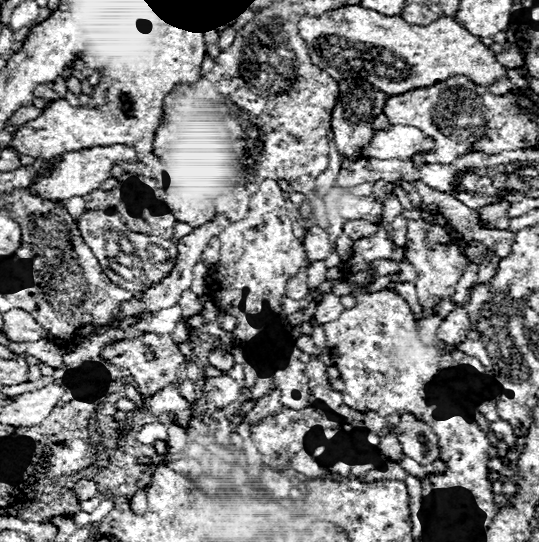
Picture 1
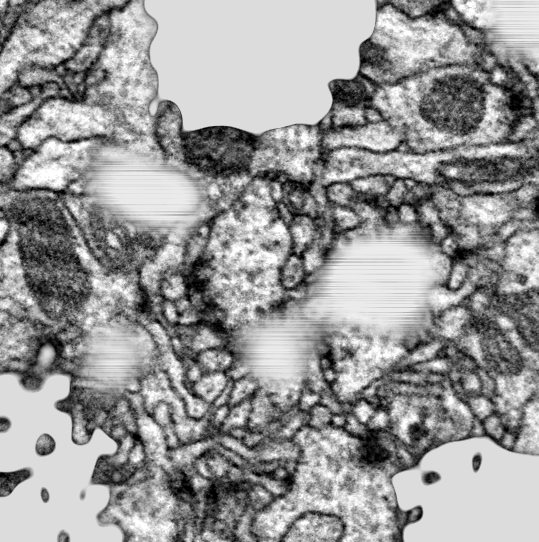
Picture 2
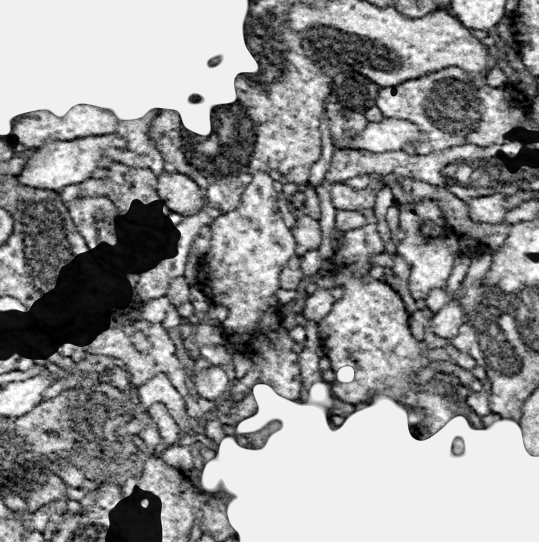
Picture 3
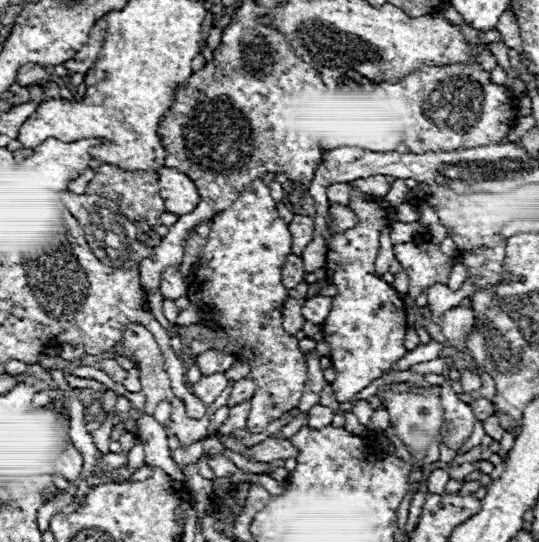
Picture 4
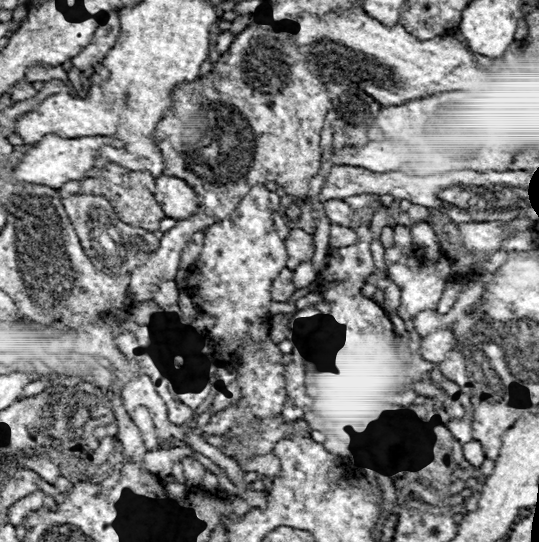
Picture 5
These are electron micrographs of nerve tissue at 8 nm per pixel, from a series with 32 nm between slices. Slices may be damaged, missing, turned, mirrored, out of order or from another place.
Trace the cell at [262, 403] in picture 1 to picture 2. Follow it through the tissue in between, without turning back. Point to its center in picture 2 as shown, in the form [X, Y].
[239, 415]

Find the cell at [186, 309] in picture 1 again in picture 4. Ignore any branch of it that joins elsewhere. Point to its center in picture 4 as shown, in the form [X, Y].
[172, 285]

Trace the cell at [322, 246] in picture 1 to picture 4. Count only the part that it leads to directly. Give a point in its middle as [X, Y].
[302, 228]

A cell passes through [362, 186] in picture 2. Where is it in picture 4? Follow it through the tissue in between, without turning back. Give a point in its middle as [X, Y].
[377, 186]

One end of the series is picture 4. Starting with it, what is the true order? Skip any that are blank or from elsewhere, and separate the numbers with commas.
4, 2, 5, 3, 1

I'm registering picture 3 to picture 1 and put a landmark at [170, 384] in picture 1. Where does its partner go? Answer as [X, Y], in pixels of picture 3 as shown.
[161, 374]

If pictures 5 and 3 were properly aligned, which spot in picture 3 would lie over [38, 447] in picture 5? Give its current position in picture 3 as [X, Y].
[59, 451]

